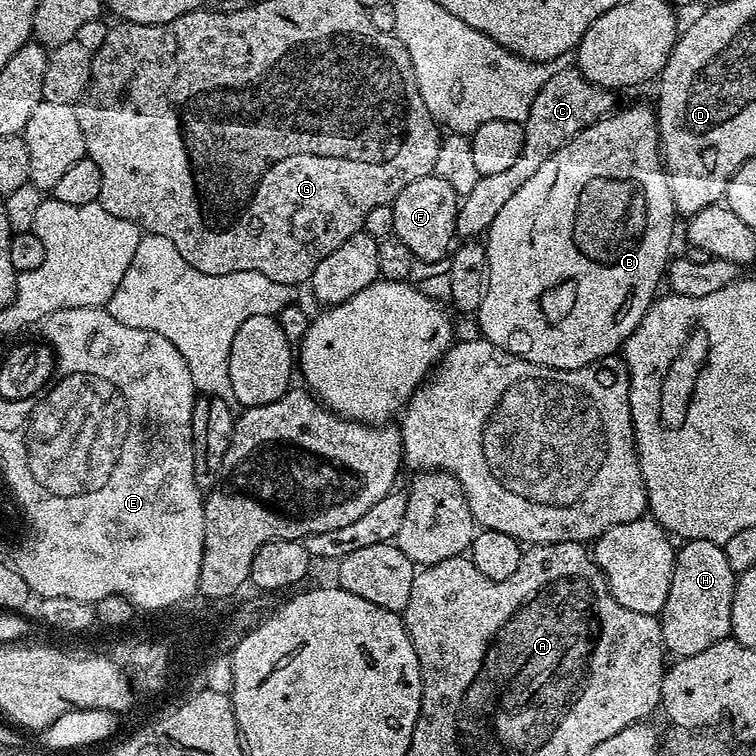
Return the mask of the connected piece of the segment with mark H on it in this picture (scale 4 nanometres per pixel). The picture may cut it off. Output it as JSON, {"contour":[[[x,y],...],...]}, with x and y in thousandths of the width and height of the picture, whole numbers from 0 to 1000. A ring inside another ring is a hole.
{"contour":[[[906,714],[894,725],[886,786],[881,786],[881,802],[870,816],[878,856],[890,869],[929,865],[934,854],[967,843],[967,796],[975,763],[951,720]]]}

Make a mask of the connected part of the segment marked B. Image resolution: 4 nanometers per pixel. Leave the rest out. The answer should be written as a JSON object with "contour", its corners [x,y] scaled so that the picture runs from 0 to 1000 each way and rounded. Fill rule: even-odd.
{"contour":[[[841,138],[837,143],[811,147],[778,169],[772,169],[743,198],[738,198],[717,221],[680,251],[680,258],[659,278],[653,294],[648,294],[643,308],[640,335],[646,343],[646,376],[640,381],[640,393],[635,401],[634,443],[653,458],[669,463],[676,471],[690,474],[696,479],[716,481],[718,487],[738,489],[765,489],[776,481],[784,481],[802,472],[819,467],[825,454],[839,442],[844,426],[854,415],[864,397],[869,396],[868,380],[876,376],[881,356],[886,348],[884,327],[889,323],[889,300],[897,292],[892,262],[886,257],[884,229],[878,225],[878,213],[873,205],[873,175],[868,171],[868,149],[861,142]]]}

